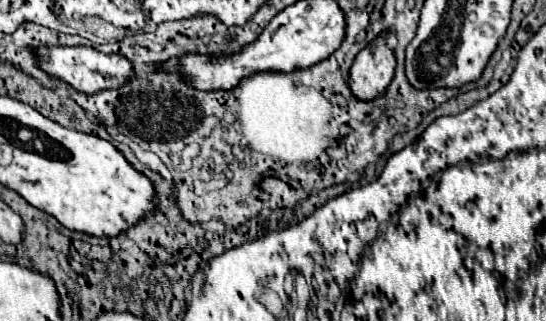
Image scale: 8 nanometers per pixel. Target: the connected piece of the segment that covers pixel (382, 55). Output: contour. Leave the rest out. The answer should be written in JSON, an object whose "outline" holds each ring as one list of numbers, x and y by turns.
{"outline":[[381,32,355,58,349,86,361,100,373,100,385,92,395,74,395,54,385,44,387,32]]}

